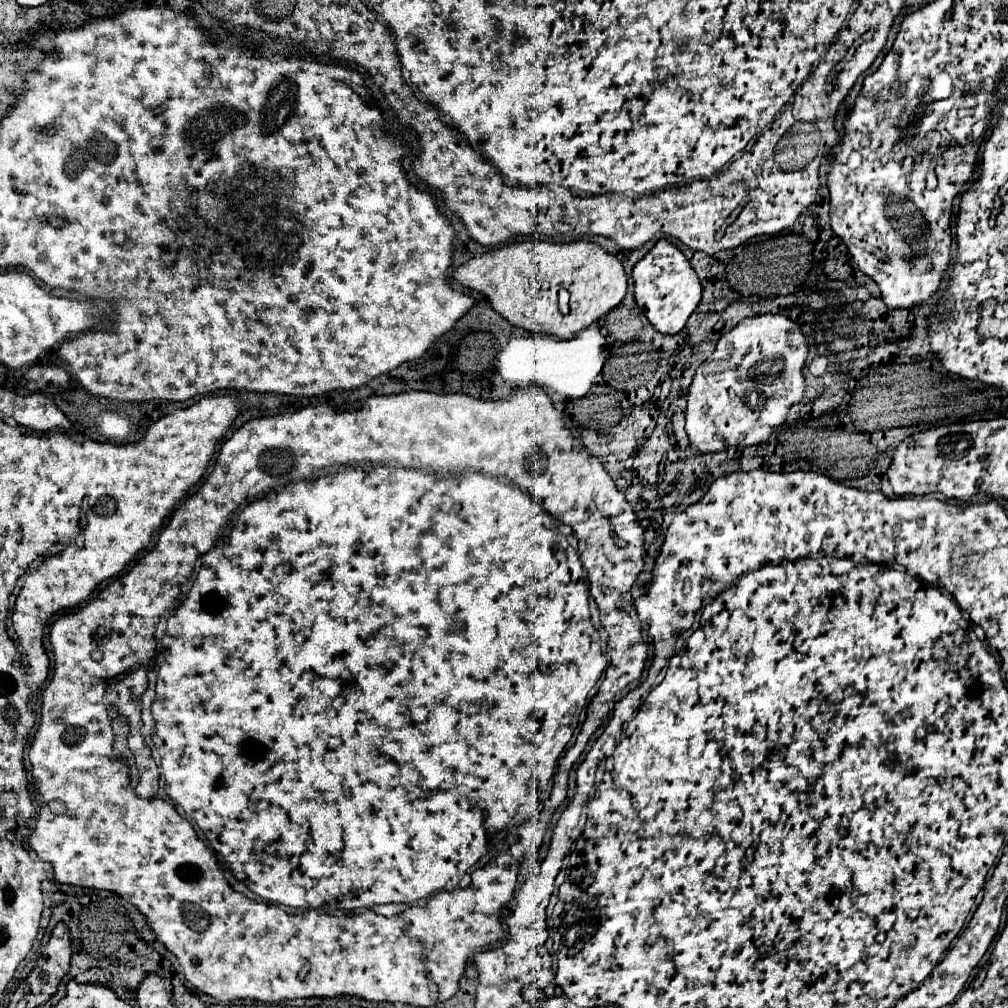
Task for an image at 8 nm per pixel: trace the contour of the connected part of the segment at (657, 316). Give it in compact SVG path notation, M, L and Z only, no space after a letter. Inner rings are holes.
M658 240L656 246L634 266L632 278L636 304L646 314L650 324L662 334L678 334L698 306L702 292L700 280L688 258L668 240Z

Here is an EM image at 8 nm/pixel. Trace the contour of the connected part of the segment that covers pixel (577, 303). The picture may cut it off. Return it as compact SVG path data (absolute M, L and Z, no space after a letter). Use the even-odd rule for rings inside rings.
M522 240L522 242L512 242L502 248L496 248L494 252L486 252L482 256L476 256L468 260L466 264L458 266L454 270L454 280L460 286L472 288L482 292L484 296L490 298L492 308L504 316L510 324L536 332L536 334L552 334L556 338L572 338L576 336L582 328L588 328L592 322L596 322L600 316L608 314L614 310L624 294L626 294L626 272L622 264L604 248L600 248L594 242L554 243L546 240ZM566 288L570 292L570 314L572 316L562 316L558 310L558 290Z

